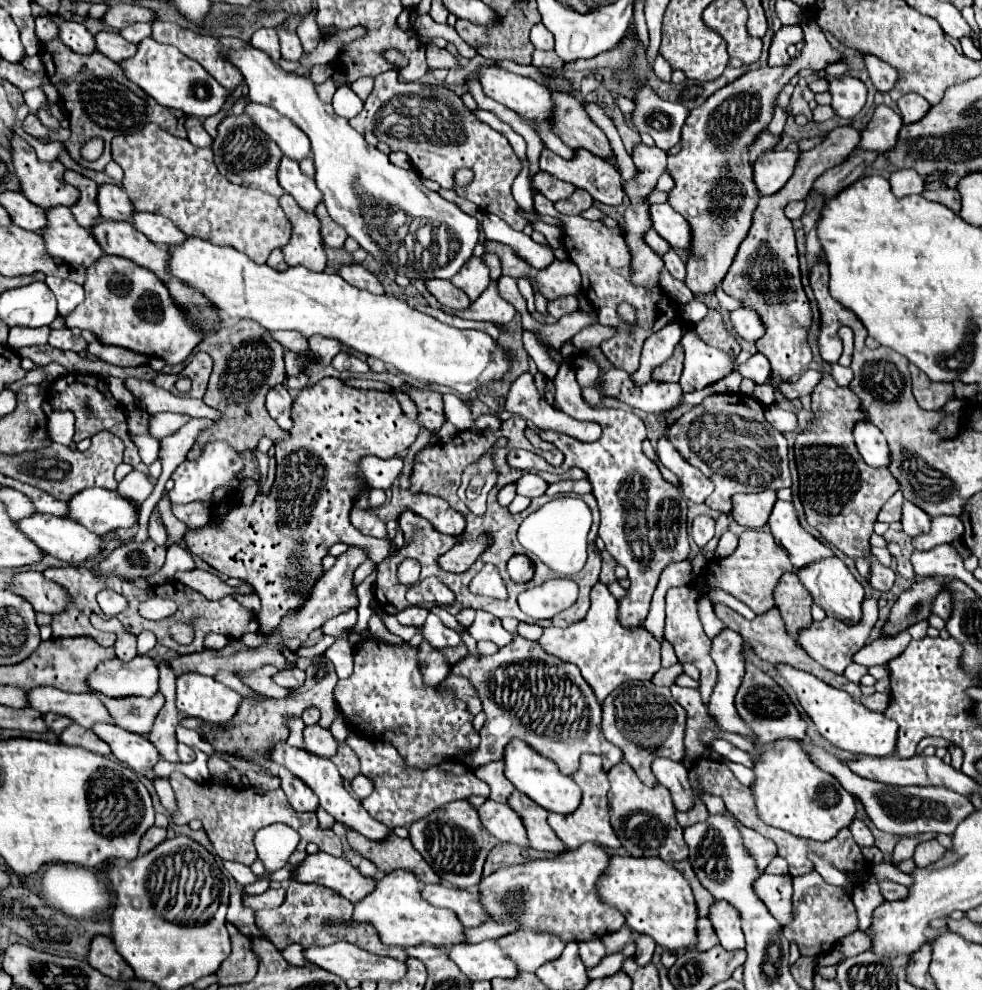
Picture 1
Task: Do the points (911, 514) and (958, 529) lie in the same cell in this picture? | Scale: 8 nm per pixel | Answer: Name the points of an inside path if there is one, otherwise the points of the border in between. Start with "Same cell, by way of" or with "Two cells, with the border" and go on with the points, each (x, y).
Two cells, with the border (912, 537), (917, 536), (921, 533), (925, 534), (926, 532), (929, 532), (932, 518)

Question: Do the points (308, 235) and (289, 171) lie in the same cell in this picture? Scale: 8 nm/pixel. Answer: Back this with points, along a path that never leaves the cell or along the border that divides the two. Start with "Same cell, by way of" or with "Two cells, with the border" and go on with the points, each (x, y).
Two cells, with the border (285, 193), (288, 193), (291, 196), (291, 199), (294, 199), (296, 201), (296, 204), (300, 206), (302, 210), (305, 210), (307, 213), (315, 213)

